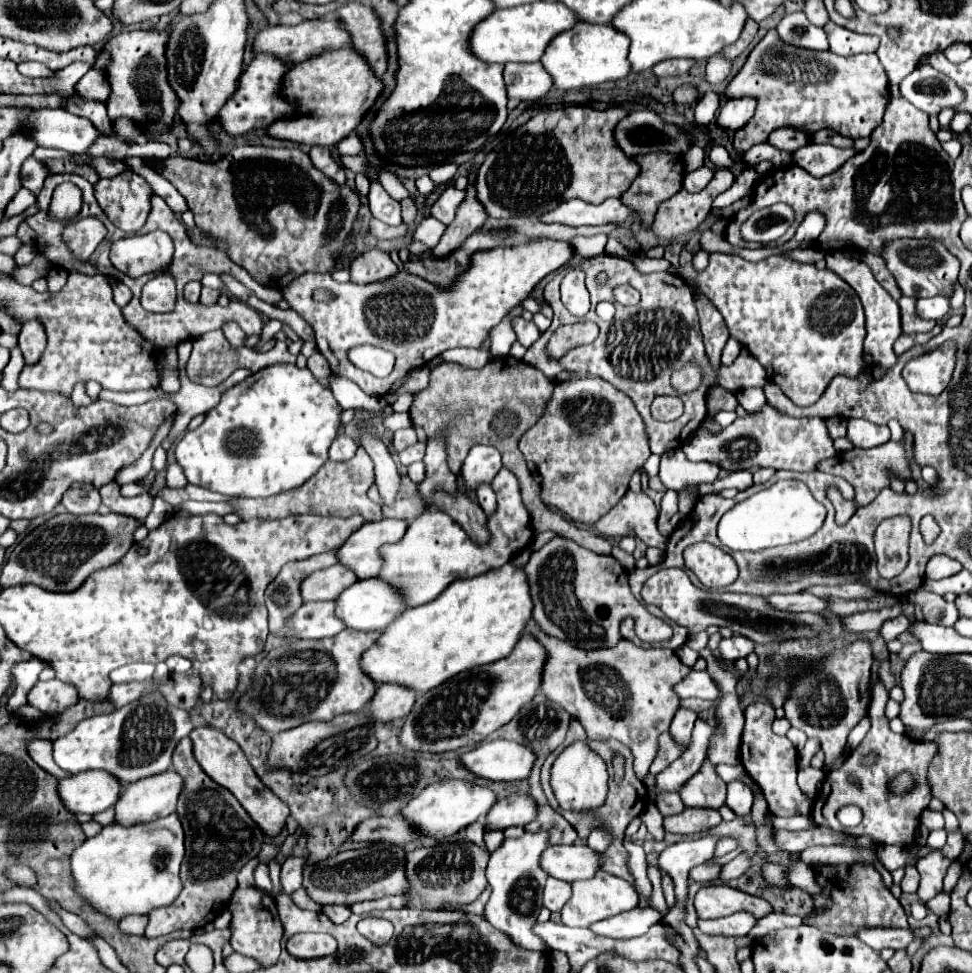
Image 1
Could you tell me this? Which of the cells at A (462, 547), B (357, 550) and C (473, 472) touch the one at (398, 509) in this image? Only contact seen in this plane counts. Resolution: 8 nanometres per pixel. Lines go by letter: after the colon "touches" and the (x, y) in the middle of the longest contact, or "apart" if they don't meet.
A: touches (418, 516)
B: touches (397, 518)
C: apart

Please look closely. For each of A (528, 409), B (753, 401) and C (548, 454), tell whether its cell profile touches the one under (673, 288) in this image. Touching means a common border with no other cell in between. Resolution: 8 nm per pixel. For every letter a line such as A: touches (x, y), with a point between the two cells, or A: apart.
A: touches (539, 370)
B: touches (747, 388)
C: touches (633, 404)

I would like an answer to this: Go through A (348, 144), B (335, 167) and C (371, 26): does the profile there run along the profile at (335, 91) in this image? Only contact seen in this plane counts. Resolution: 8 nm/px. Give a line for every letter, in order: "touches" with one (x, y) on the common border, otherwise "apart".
A: touches (343, 138)
B: touches (323, 146)
C: touches (367, 61)

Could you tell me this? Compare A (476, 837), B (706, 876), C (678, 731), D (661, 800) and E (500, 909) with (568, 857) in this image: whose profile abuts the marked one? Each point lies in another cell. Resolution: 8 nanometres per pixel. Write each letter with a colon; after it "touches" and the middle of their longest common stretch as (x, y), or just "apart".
A: apart
B: apart
C: apart
D: apart
E: touches (540, 861)

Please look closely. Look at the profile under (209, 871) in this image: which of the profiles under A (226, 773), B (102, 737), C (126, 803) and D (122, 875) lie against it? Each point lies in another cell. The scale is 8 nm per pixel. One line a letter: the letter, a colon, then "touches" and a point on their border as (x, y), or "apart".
A: touches (224, 787)
B: touches (175, 749)
C: touches (182, 786)
D: touches (179, 891)

